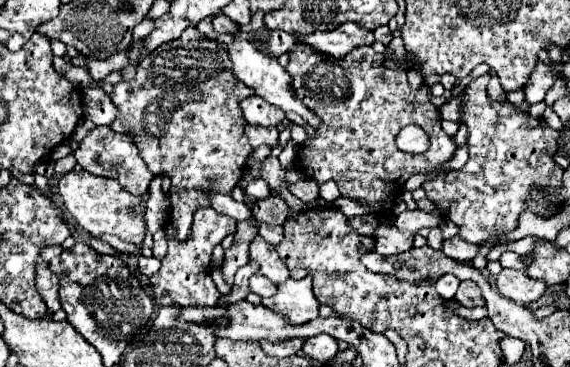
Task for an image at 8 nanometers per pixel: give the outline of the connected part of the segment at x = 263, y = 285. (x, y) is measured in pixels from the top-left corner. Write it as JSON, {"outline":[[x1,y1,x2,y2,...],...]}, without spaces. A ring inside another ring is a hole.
{"outline":[[256,273,250,277,250,291,260,297,272,297,276,293,276,285,270,283,270,279,266,279,264,275]]}

